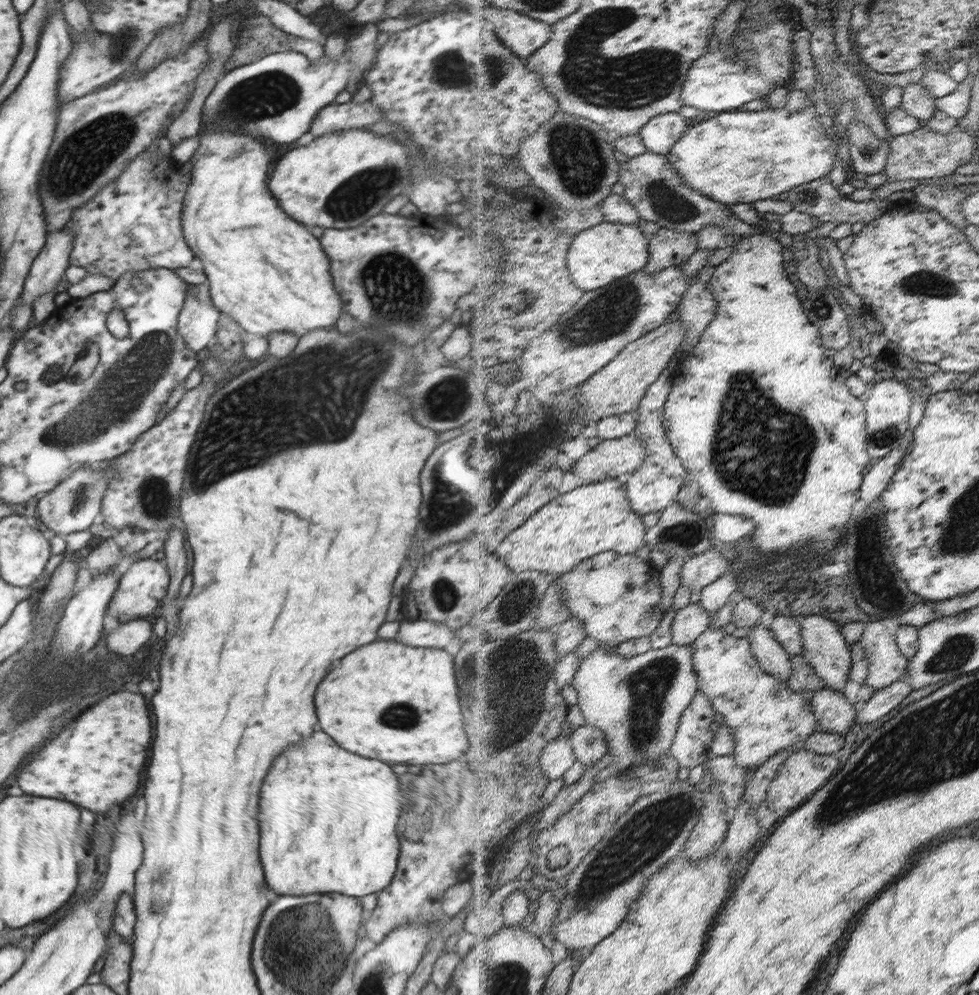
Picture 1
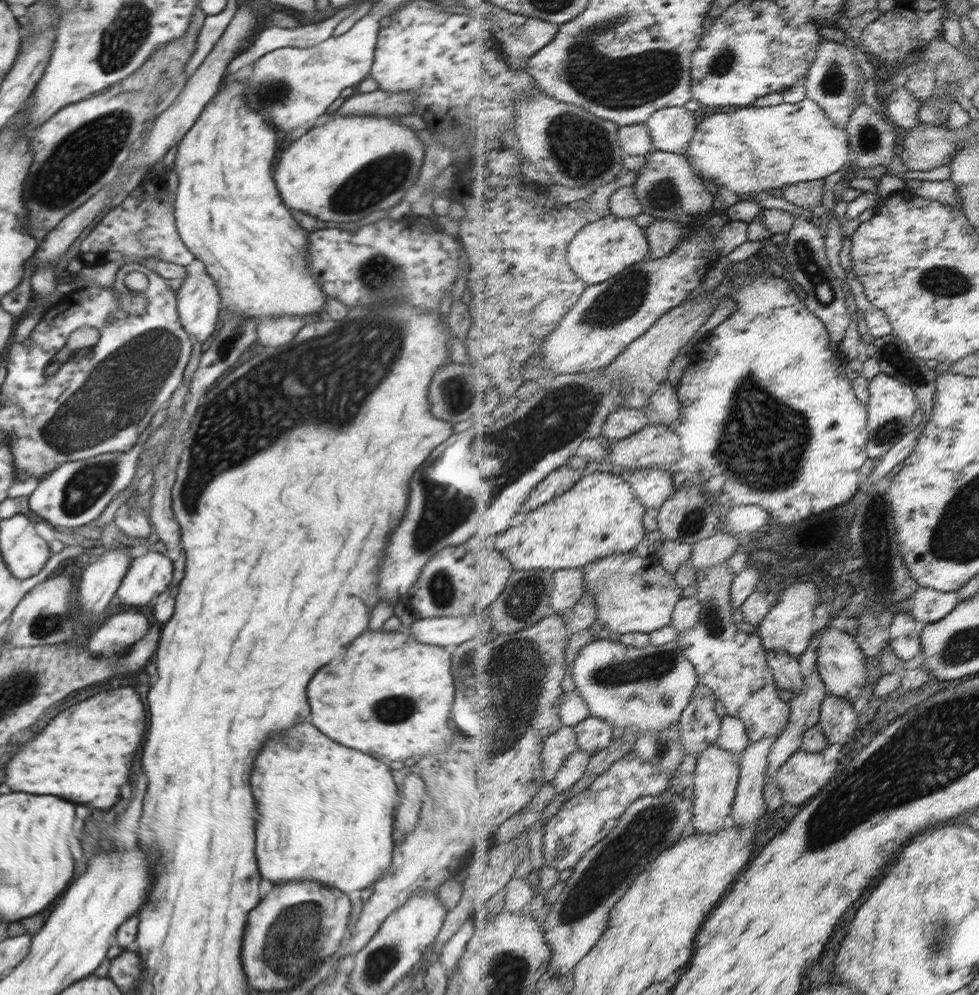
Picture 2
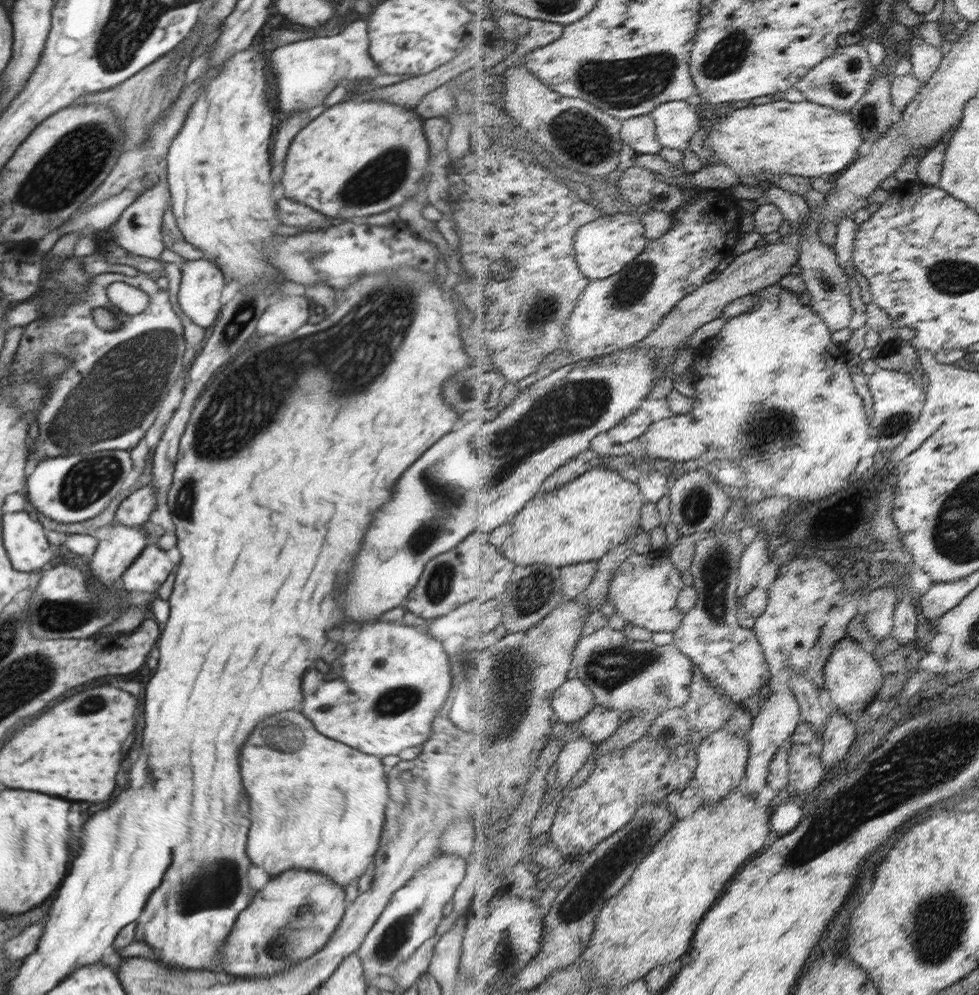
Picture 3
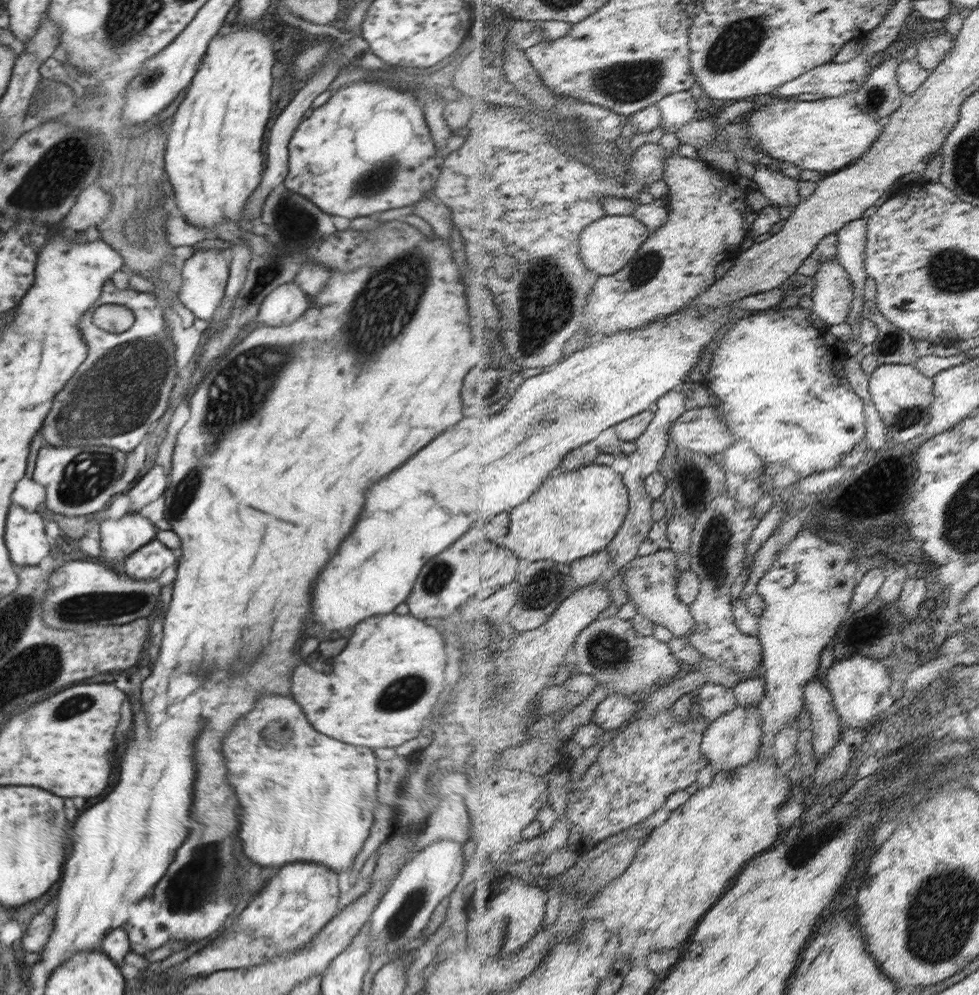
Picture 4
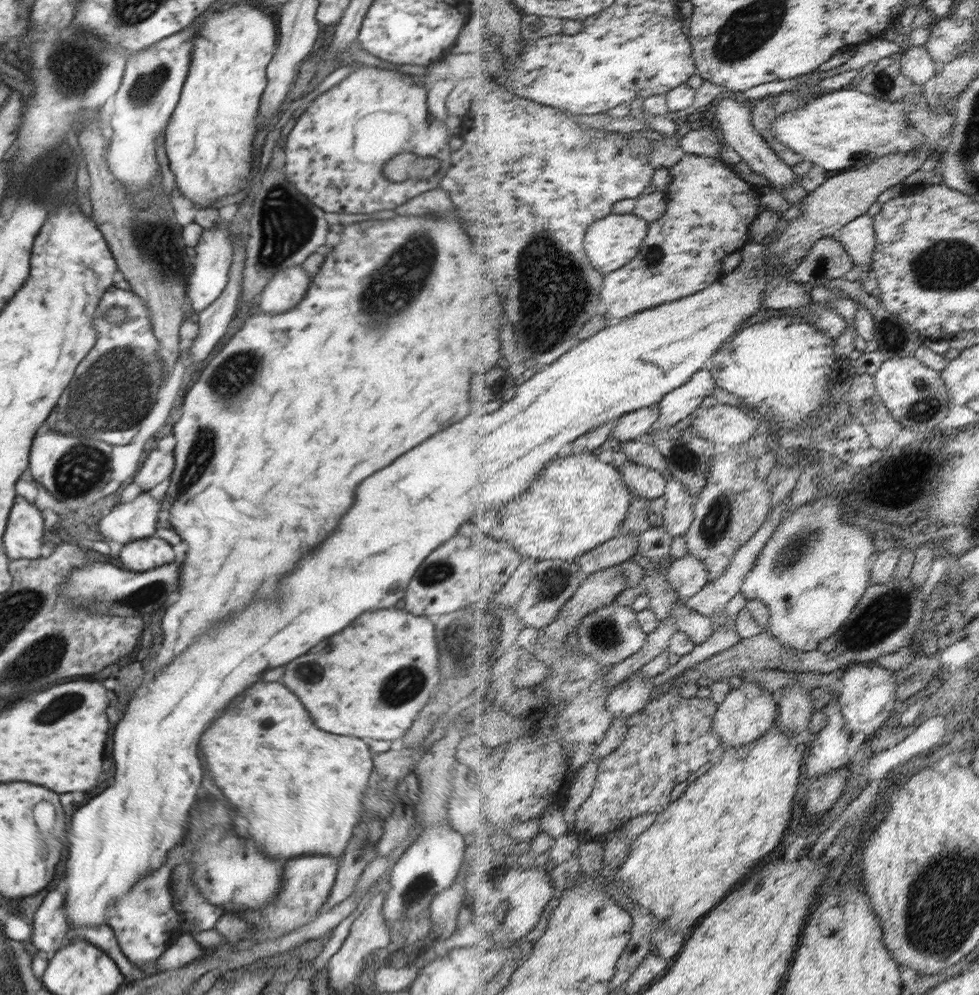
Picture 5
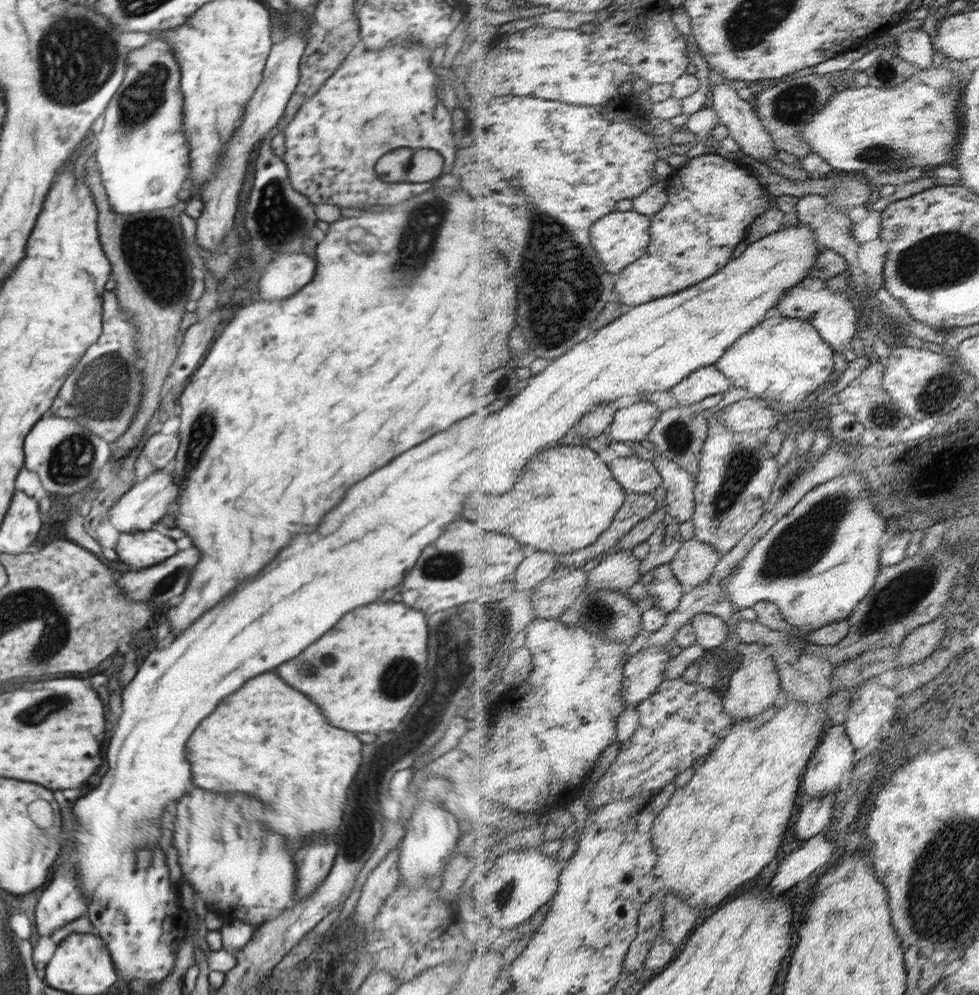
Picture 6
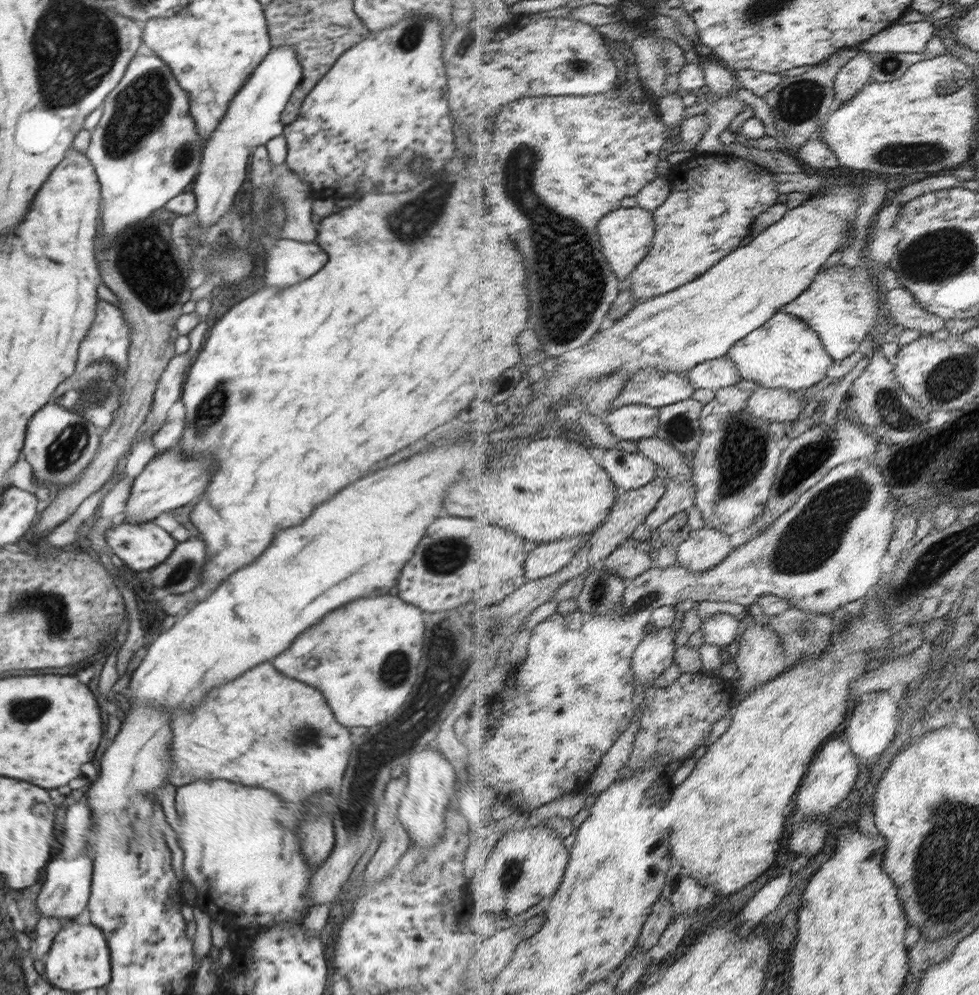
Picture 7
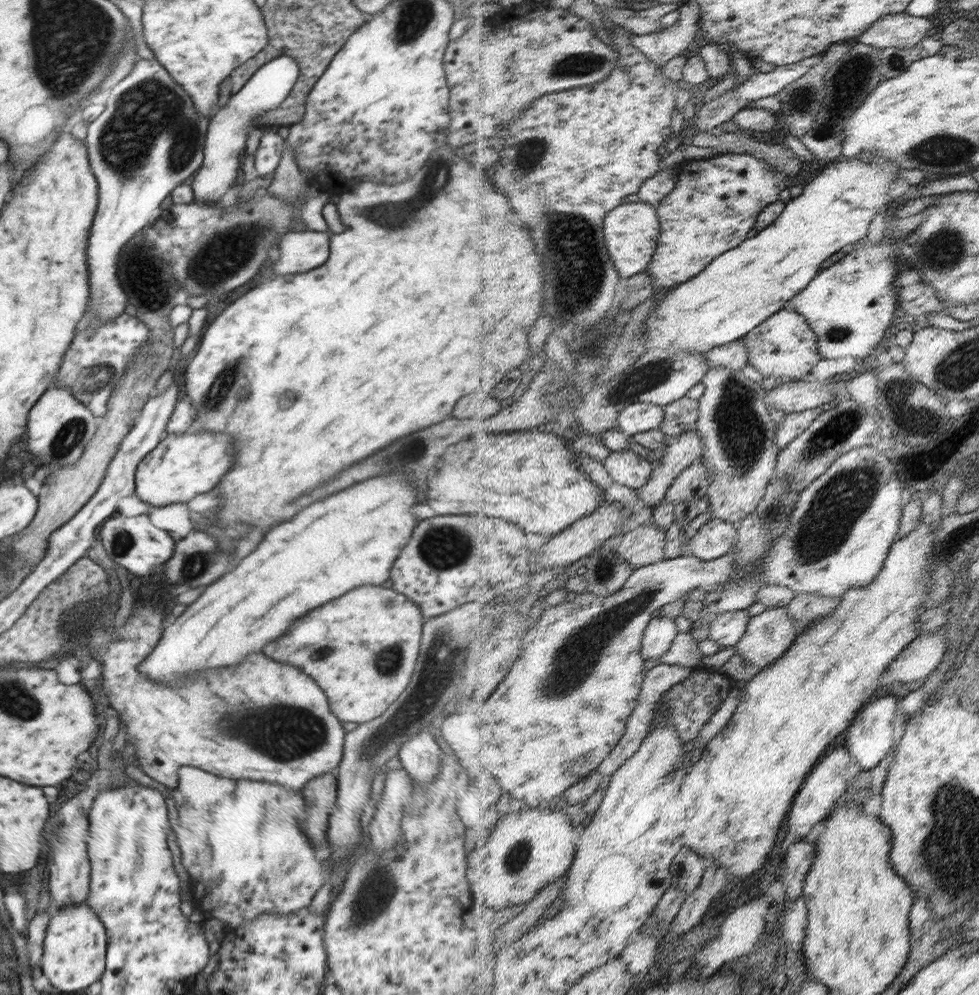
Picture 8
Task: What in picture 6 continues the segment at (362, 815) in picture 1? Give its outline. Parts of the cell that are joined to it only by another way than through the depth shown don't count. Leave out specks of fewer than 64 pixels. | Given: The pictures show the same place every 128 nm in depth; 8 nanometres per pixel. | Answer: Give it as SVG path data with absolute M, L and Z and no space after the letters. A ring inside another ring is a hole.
M268 671L260 676L254 676L252 680L244 683L238 692L234 692L234 696L228 696L222 704L218 704L218 708L210 716L206 716L206 720L202 720L202 724L198 724L198 727L190 734L189 740L186 741L186 760L189 760L192 768L194 787L226 794L244 792L244 794L254 797L258 803L262 803L266 807L266 822L262 822L262 824L268 824L268 828L272 828L274 832L278 832L286 838L288 848L293 851L301 848L301 844L311 836L333 836L335 840L338 840L337 831L342 823L342 807L347 801L348 788L361 765L362 756L360 754L362 754L362 742L356 737L355 732L330 725L326 720L326 715L322 714L322 709L308 695L285 683L274 672Z

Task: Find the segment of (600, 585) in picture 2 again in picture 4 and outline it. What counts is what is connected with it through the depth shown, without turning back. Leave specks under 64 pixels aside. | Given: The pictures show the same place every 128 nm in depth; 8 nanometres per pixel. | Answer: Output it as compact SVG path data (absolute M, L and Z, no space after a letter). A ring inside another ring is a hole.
M674 549L660 550L654 554L646 556L638 556L638 558L631 562L627 567L627 572L624 577L624 586L628 588L630 600L634 600L636 608L640 614L648 616L658 628L668 628L675 636L688 637L692 634L694 628L697 627L697 621L693 614L691 604L682 600L679 592L678 581L680 581L682 571L678 568L678 554Z

